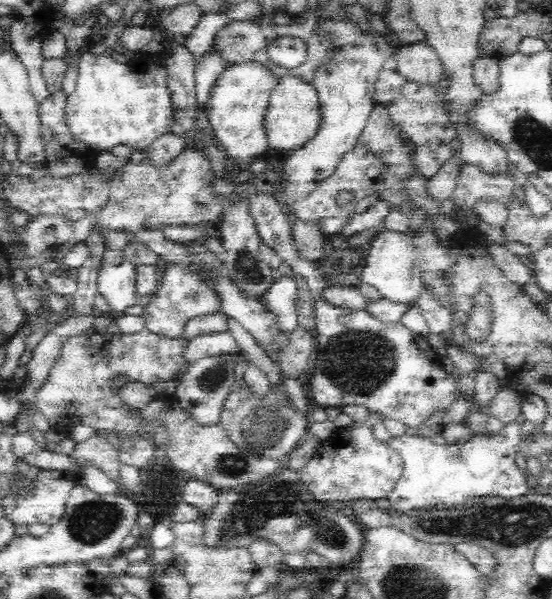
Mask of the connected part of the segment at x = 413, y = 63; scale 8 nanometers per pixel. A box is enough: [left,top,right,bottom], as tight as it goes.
[394,42,443,85]

